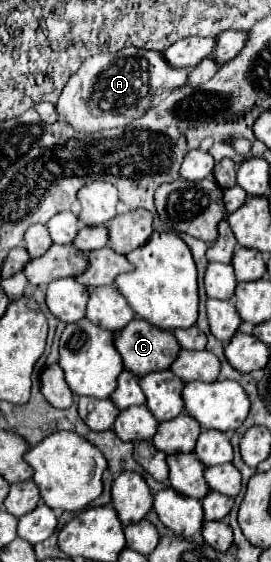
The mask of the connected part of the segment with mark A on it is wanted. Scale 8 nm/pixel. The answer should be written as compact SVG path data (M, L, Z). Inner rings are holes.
M225 30L217 38L199 38L199 36L183 38L175 44L171 44L163 52L169 66L167 66L167 62L163 62L161 52L147 52L147 50L139 50L139 48L123 48L117 54L89 56L81 64L81 68L69 78L57 104L55 106L49 102L37 104L35 110L43 122L55 122L57 114L59 114L59 120L63 120L65 124L69 124L71 128L81 130L81 132L97 132L97 130L105 130L105 128L127 126L145 114L145 110L149 108L149 104L155 96L181 88L185 82L189 82L191 86L199 86L199 84L207 82L209 78L213 78L217 64L221 66L227 60L231 60L243 48L245 38L247 38L247 32L237 32L237 30ZM171 66L183 68L183 70L173 70ZM191 66L195 66L195 68L189 74ZM187 74L189 74L189 80L187 80Z

